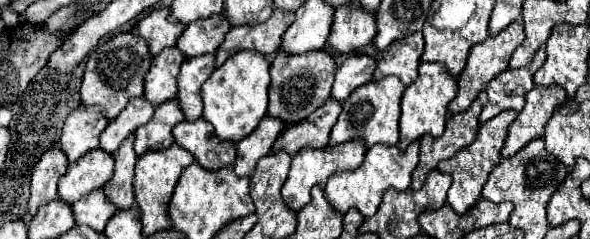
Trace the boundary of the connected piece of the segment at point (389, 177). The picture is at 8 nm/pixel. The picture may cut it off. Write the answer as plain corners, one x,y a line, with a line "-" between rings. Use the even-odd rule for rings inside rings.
419,140
411,142
405,152
401,152
397,146
373,146
365,152
365,160
357,170
341,170
331,174
325,186
325,196
331,202
335,210
345,214
349,208
357,208
365,218
371,218
385,194
387,188
407,190
411,184
411,174
417,168
419,162

